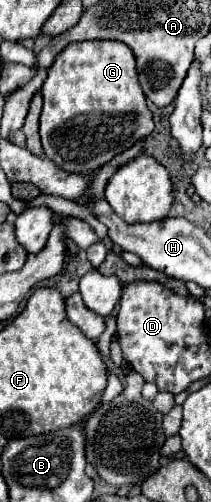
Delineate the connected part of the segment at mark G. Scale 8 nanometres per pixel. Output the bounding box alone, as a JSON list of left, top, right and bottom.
[40,40,154,174]

